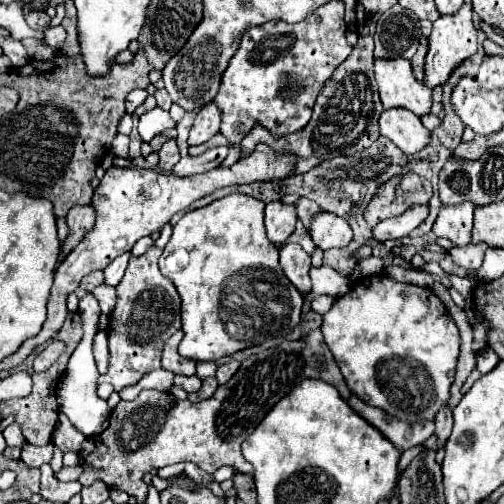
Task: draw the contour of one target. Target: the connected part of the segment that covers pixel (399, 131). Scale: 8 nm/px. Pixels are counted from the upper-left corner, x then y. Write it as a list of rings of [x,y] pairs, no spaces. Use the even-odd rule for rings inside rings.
[[[386,110],[380,116],[380,134],[392,140],[404,154],[416,154],[430,142],[430,130],[424,128],[410,110]]]

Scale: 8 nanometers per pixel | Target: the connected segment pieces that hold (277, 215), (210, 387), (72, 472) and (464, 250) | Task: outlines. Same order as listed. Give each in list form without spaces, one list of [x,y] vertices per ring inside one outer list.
[[[270,202],[264,210],[266,214],[266,230],[268,230],[268,240],[274,244],[284,242],[292,232],[296,224],[296,206],[284,204],[284,202]]]
[[[204,378],[204,380],[202,380],[202,388],[200,388],[198,392],[190,394],[190,396],[188,396],[188,400],[190,400],[190,402],[200,402],[200,400],[206,400],[206,398],[210,398],[210,396],[216,392],[216,388],[218,388],[216,378]]]
[[[74,466],[74,468],[62,468],[60,472],[56,472],[54,476],[58,478],[58,480],[62,480],[62,482],[68,482],[68,481],[73,481],[78,478],[78,474],[81,474],[83,472],[82,466]]]
[[[470,244],[470,246],[462,246],[462,248],[450,248],[448,254],[452,256],[452,260],[464,268],[468,274],[470,272],[478,272],[484,260],[484,252],[488,246],[478,246],[478,244]]]

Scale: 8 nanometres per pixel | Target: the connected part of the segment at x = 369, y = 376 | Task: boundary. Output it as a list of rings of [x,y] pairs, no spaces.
[[[384,274],[361,277],[352,282],[350,290],[336,298],[334,306],[324,314],[322,336],[348,388],[362,402],[376,406],[402,422],[434,420],[438,410],[448,404],[460,354],[460,334],[452,316],[432,290],[402,284]]]

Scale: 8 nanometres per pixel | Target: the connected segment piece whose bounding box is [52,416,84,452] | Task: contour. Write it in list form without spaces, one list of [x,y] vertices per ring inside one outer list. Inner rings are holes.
[[[58,416],[58,422],[56,422],[56,430],[54,430],[54,438],[56,446],[62,448],[62,452],[66,450],[78,450],[78,446],[82,444],[84,436],[78,434],[78,430],[74,430],[68,422],[66,416]]]

